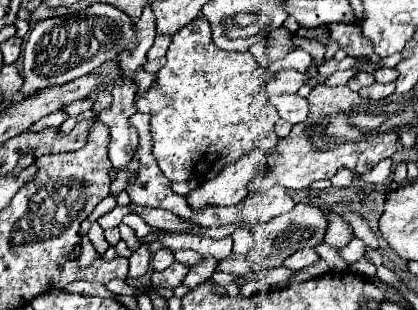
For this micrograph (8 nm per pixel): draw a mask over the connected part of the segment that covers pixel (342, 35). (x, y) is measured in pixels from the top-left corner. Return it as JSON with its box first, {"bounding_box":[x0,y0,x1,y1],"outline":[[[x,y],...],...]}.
{"bounding_box":[330,24,374,56],"outline":[[[330,24],[330,34],[332,38],[340,44],[340,48],[348,56],[370,56],[374,54],[374,46],[368,38],[364,38],[362,30],[358,24]]]}

